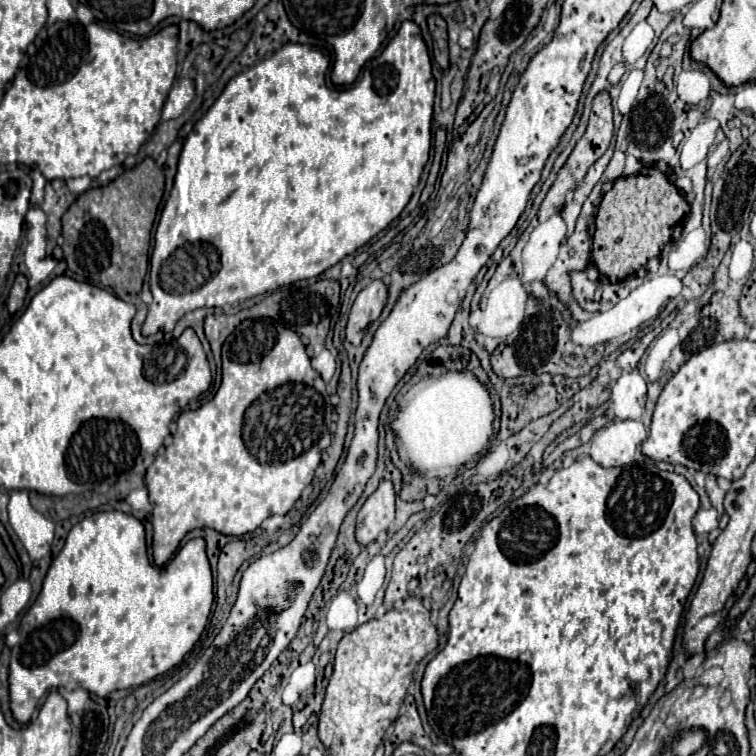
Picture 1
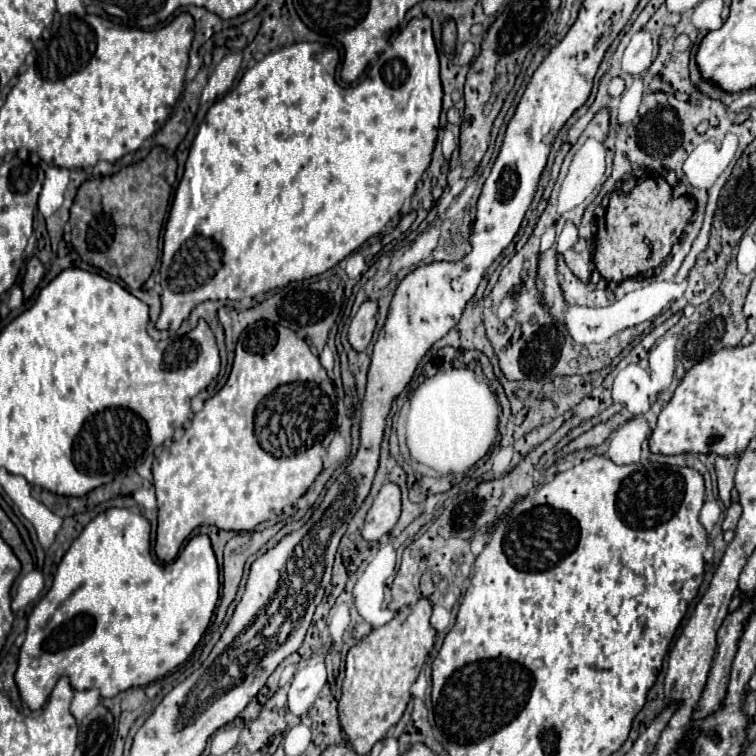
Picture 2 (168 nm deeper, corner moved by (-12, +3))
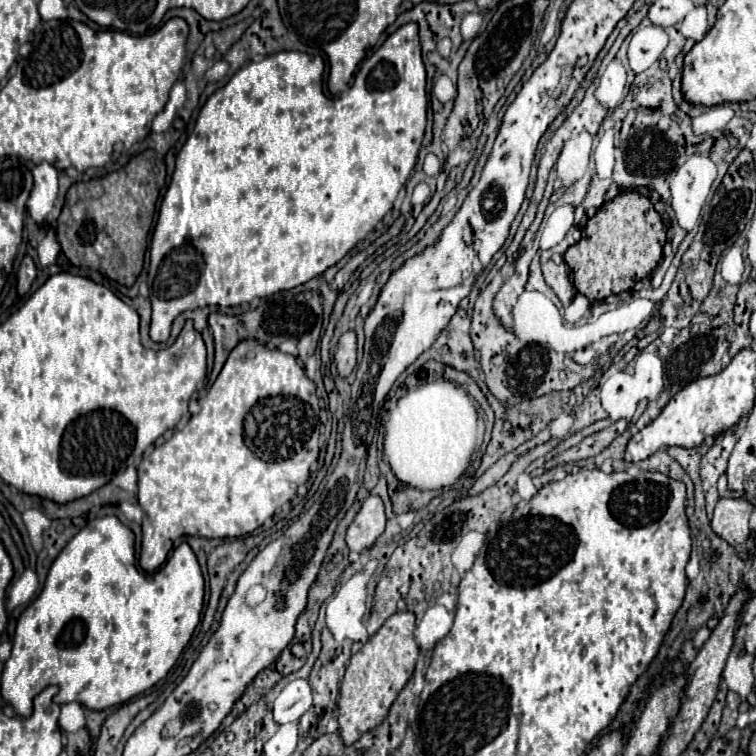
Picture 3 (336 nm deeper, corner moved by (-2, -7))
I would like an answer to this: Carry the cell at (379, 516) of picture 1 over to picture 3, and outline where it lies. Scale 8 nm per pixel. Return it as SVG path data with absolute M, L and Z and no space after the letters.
M370 495L362 503L358 515L354 517L354 521L346 531L348 549L362 553L380 537L380 533L384 531L384 525L386 525L386 515L384 515L382 499L378 495Z

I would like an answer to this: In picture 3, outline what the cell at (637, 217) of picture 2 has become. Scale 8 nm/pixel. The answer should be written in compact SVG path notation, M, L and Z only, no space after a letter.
M628 191L616 195L598 209L584 227L582 239L566 251L564 261L572 271L578 293L586 295L590 301L602 301L610 295L632 291L640 279L648 277L662 257L664 243L666 225L652 207L650 199Z

